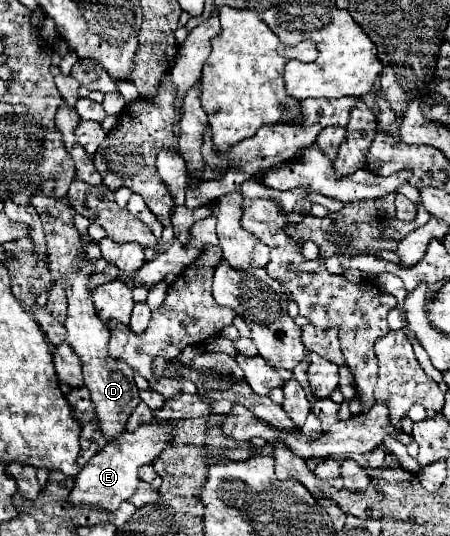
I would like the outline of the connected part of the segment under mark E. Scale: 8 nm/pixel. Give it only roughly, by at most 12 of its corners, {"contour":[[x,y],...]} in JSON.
{"contour":[[169,427],[125,431],[79,473],[69,505],[115,511]]}

